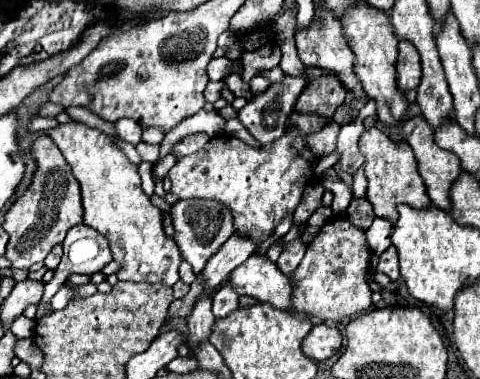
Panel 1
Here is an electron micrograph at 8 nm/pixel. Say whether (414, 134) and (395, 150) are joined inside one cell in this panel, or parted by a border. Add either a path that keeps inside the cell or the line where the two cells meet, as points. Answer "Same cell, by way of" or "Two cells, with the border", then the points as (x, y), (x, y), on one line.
Two cells, with the border (401, 138), (407, 141), (414, 150), (418, 162), (418, 171), (420, 172), (420, 177), (424, 180), (424, 185), (432, 205)

